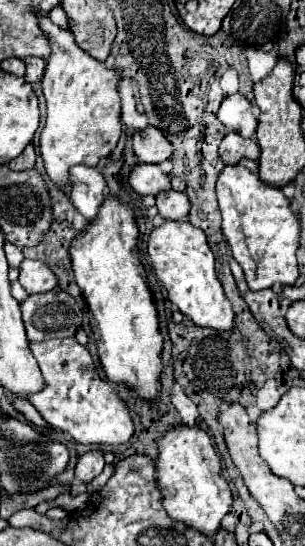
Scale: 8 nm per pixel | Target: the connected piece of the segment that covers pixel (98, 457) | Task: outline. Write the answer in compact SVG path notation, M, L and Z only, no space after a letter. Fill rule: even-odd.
M90 450L80 456L76 464L76 478L82 482L90 482L94 476L98 476L104 470L104 452L102 450Z

